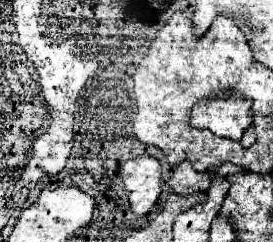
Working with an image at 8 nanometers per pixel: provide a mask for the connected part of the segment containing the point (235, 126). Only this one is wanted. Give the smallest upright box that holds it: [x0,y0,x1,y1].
[188,97,252,141]

